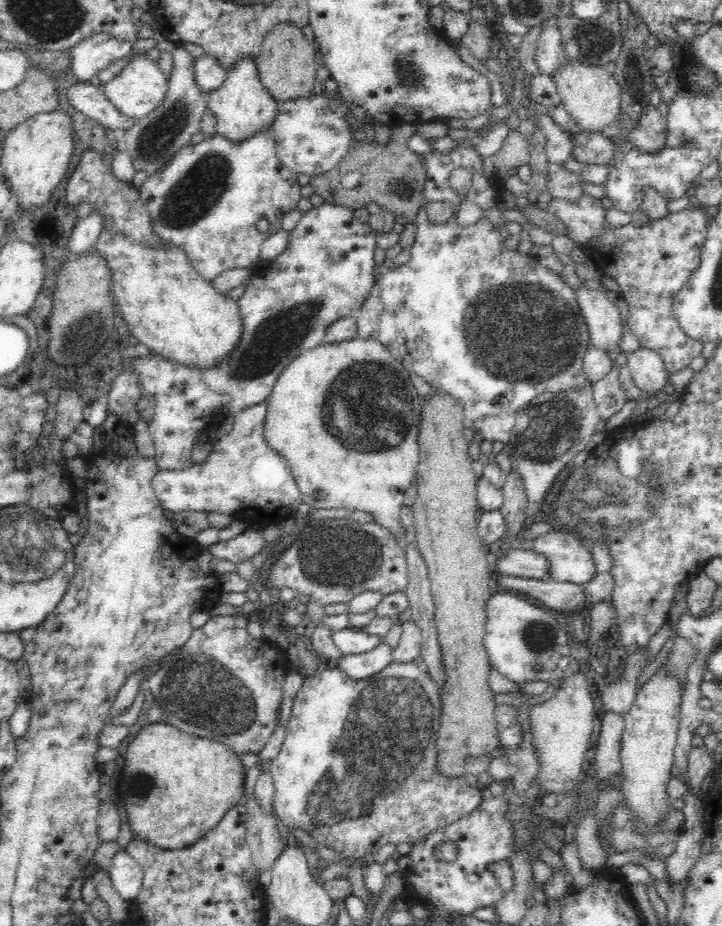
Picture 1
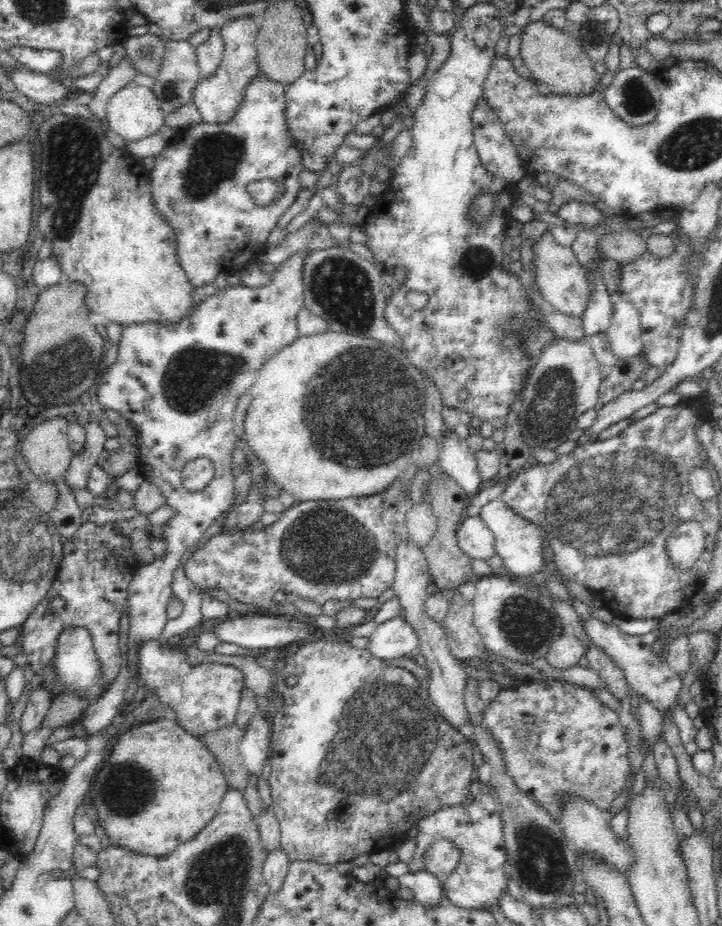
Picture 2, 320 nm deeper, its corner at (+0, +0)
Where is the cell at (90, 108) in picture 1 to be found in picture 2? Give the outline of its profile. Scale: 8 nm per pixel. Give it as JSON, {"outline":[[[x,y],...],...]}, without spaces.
{"outline":[[[20,64],[14,69],[10,68],[9,72],[8,77],[14,87],[34,102],[52,104],[56,100],[73,97],[64,85],[49,78],[46,73],[29,71]]]}

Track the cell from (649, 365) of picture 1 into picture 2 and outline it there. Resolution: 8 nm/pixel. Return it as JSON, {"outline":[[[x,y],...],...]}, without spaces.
{"outline":[[[618,292],[609,296],[612,314],[606,328],[611,349],[618,358],[642,355],[639,314],[634,305],[622,298]]]}

